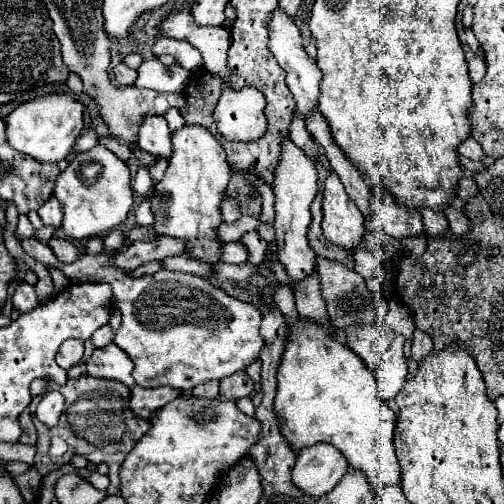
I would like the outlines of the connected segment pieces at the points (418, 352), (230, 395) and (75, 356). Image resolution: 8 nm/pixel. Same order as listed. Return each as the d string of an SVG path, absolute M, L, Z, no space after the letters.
M415 328L415 332L413 332L413 346L411 346L411 356L419 362L425 354L429 354L433 350L433 342L431 342L431 338L425 334L425 332L421 332L419 328Z
M237 372L219 382L219 400L239 400L253 394L253 380L247 372Z
M65 340L57 352L57 364L65 370L79 364L83 358L83 340Z

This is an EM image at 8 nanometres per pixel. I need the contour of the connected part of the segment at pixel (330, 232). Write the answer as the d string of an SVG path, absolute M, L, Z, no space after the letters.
M331 174L325 180L325 198L323 198L323 236L345 250L353 250L365 234L365 218L349 200L337 174Z

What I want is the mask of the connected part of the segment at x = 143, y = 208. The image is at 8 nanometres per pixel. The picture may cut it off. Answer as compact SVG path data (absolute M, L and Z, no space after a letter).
M149 202L139 204L139 208L135 212L135 218L137 218L139 226L151 226L153 224L153 214L151 214L151 208L149 208Z

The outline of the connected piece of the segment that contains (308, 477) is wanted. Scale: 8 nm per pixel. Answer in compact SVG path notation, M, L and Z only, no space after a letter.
M315 444L313 448L303 448L297 454L291 470L291 482L301 492L319 498L333 490L345 474L345 456L341 456L341 452L329 444Z

